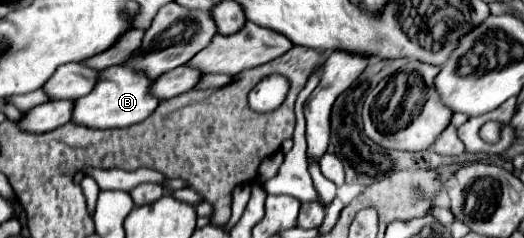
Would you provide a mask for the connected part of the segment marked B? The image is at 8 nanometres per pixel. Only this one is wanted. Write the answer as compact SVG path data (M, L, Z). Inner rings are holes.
M109 67L99 73L99 83L95 89L75 101L73 109L73 123L87 125L95 129L107 127L129 127L133 123L141 123L147 119L159 105L159 99L149 93L153 79L149 79L143 71L133 67Z

